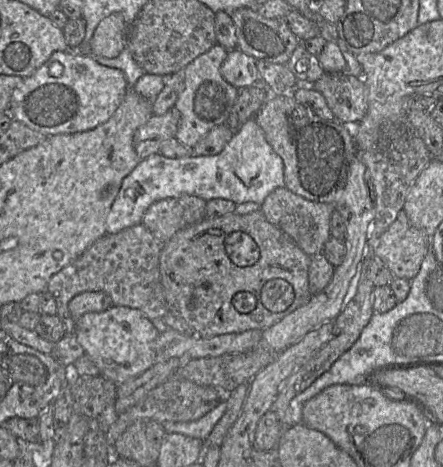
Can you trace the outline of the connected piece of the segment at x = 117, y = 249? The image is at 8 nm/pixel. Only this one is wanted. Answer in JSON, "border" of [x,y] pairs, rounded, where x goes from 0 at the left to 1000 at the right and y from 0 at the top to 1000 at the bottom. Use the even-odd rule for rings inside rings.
{"border":[[[321,478],[260,501],[237,501],[194,533],[172,557],[122,587],[104,623],[122,636],[126,675],[144,694],[149,715],[167,715],[172,687],[153,662],[158,642],[194,623],[242,627],[260,655],[305,660],[339,685],[366,681],[379,668],[359,574],[363,520]]]}

